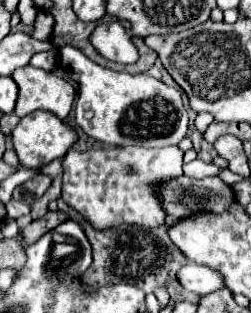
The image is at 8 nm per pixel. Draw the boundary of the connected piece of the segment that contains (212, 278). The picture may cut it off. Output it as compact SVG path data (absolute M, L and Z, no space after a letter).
M186 263L176 273L176 279L186 291L192 291L198 295L206 295L206 293L212 293L212 291L224 287L222 277L214 269L204 267L204 265L196 265L196 263Z

